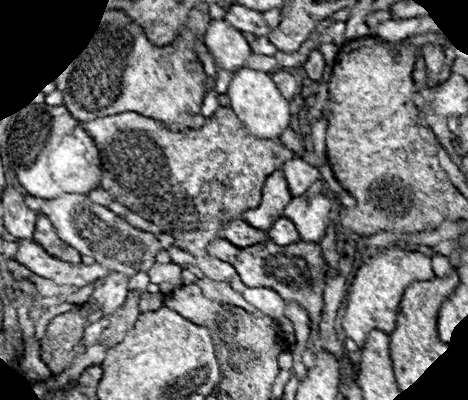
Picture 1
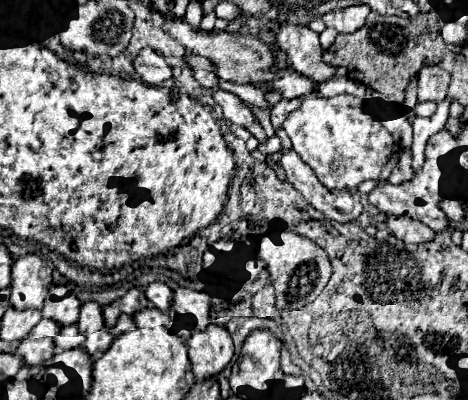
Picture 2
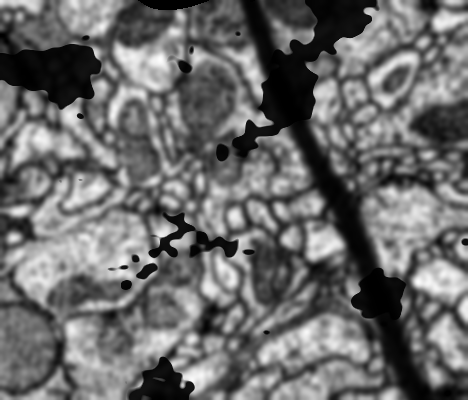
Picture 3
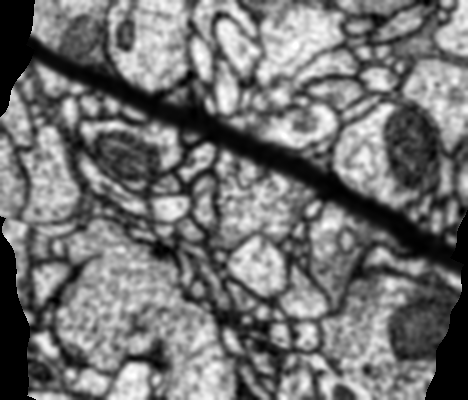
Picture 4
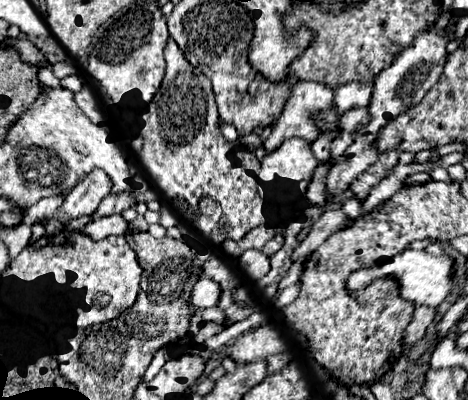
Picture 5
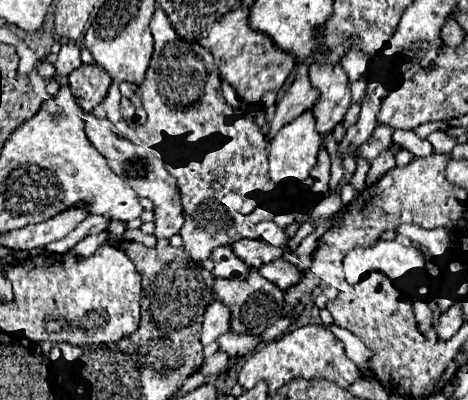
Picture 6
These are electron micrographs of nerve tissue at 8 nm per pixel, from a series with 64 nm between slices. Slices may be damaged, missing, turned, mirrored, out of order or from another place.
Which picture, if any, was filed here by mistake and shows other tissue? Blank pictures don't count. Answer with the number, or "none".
2

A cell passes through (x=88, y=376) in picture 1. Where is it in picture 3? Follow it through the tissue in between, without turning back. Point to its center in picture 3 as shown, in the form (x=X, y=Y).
(x=15, y=237)

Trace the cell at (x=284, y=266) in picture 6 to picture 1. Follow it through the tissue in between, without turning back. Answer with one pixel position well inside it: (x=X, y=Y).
(x=284, y=231)

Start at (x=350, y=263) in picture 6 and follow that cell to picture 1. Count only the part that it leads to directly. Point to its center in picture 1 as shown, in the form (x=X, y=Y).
(x=455, y=97)

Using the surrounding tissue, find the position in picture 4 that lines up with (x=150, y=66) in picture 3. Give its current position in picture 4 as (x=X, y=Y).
(x=361, y=145)

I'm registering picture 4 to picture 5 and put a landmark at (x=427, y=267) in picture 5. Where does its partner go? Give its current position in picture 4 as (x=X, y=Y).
(x=143, y=371)

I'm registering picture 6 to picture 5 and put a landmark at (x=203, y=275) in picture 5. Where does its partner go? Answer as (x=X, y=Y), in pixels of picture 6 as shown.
(x=207, y=290)

